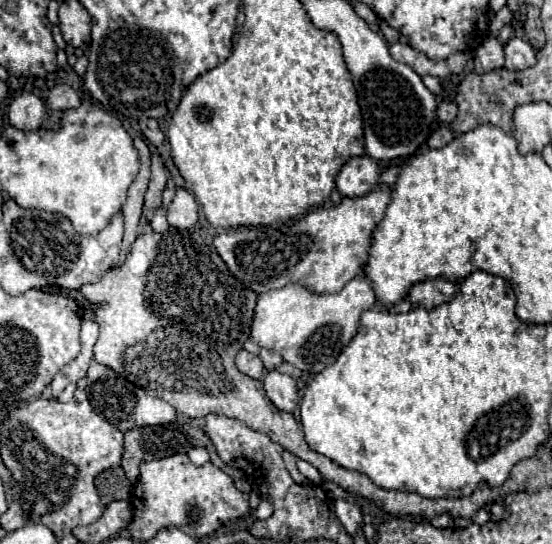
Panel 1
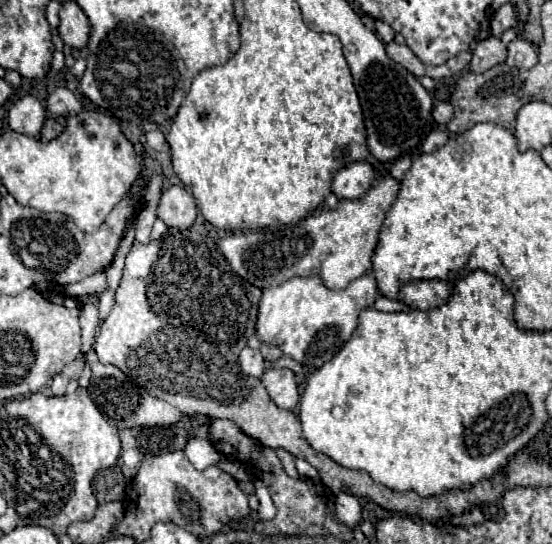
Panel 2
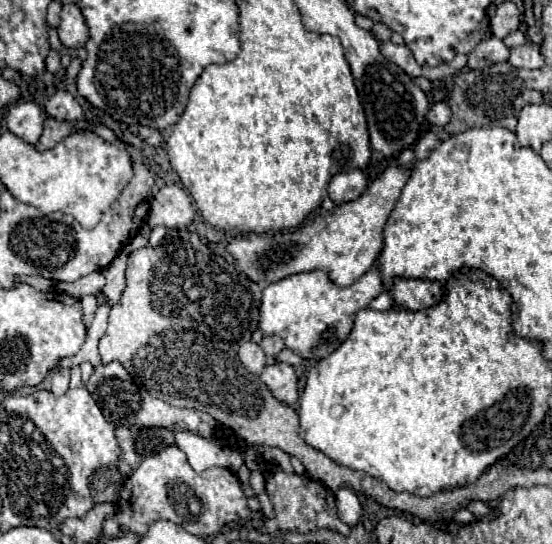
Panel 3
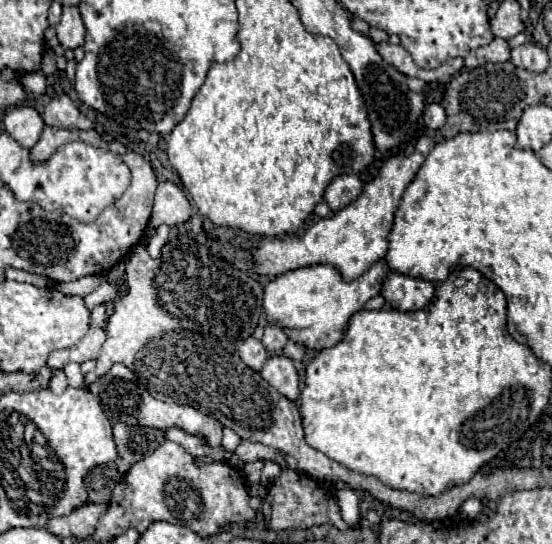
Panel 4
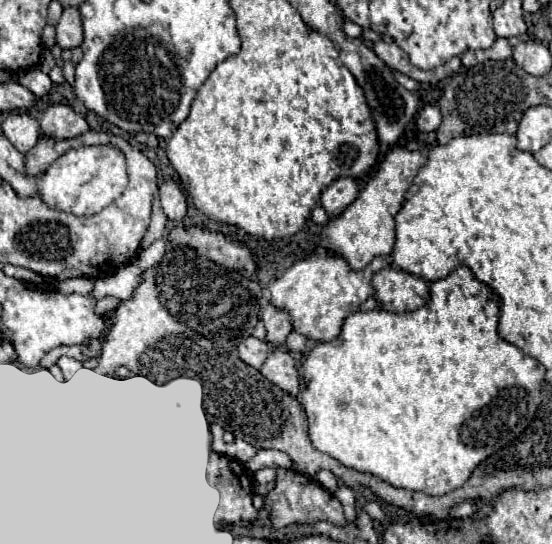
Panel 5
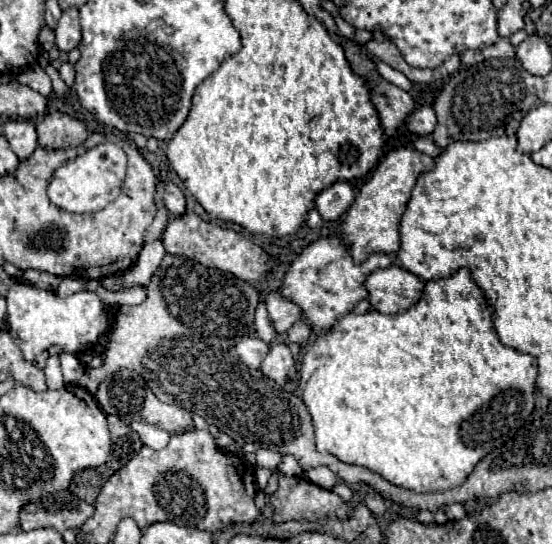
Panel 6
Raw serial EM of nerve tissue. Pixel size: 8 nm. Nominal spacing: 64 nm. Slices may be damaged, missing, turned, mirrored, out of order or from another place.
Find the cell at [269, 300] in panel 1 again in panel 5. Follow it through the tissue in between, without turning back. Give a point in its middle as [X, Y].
[320, 291]

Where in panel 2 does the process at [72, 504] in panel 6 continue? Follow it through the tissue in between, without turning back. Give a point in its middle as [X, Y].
[91, 533]

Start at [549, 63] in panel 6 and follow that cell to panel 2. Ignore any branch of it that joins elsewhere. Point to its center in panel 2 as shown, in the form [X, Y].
[522, 55]

